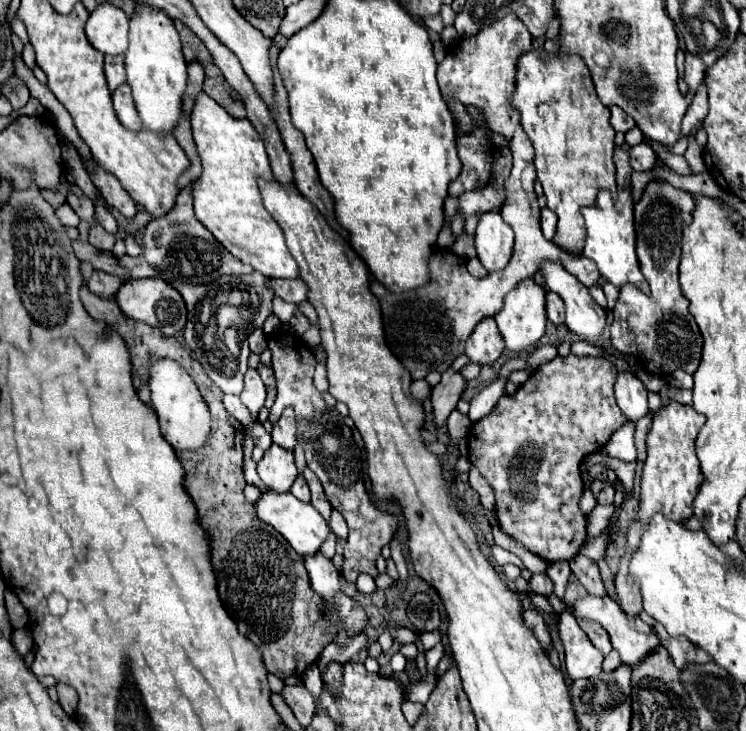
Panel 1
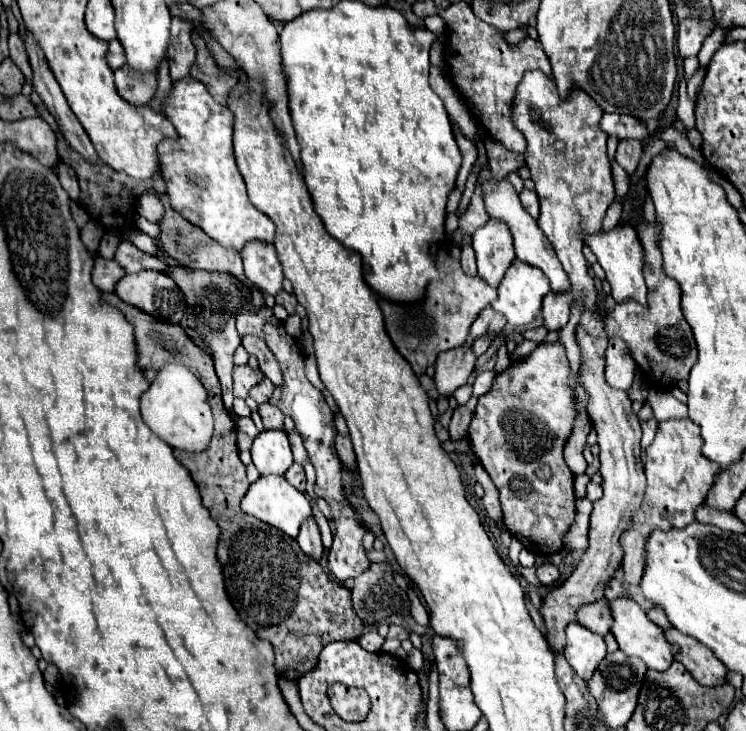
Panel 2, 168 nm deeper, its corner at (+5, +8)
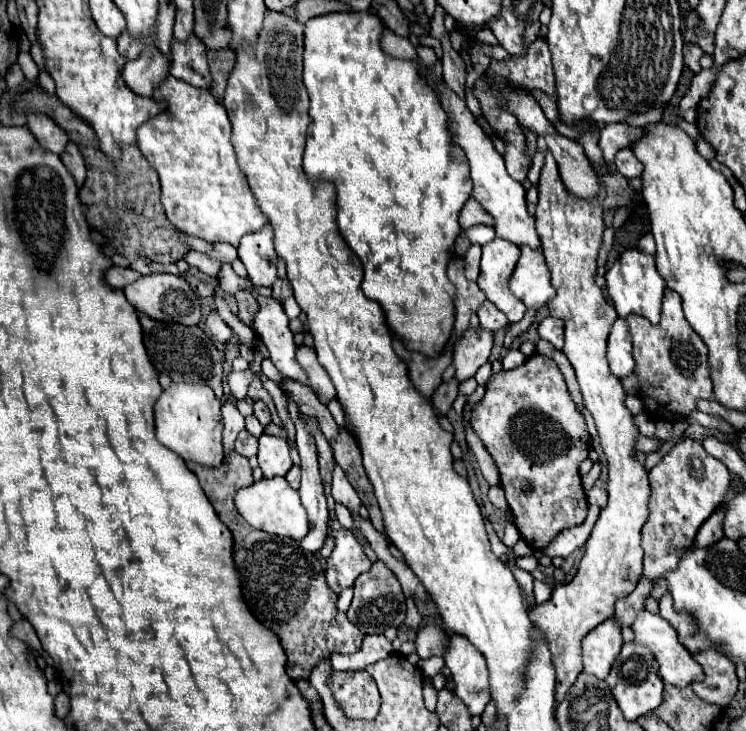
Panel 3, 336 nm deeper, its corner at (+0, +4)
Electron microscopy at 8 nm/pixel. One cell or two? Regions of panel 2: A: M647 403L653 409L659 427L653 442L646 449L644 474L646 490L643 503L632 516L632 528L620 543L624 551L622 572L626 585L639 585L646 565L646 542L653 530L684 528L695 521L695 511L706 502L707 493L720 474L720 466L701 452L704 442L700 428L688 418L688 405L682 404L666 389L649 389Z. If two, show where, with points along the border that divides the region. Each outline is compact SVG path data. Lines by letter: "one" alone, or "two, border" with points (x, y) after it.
A: two, border (687, 418), (666, 419), (659, 423)

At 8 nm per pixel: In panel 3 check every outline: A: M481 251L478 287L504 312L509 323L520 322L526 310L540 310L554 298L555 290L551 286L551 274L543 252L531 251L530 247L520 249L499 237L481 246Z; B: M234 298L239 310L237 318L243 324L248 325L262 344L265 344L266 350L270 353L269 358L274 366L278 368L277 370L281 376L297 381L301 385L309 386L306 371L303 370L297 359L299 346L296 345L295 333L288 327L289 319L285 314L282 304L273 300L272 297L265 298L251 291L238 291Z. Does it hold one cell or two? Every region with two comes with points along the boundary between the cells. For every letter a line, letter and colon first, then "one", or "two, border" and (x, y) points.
A: two, border (521, 249), (519, 258), (508, 279), (507, 287), (527, 309)
B: two, border (255, 294), (256, 310), (249, 326)

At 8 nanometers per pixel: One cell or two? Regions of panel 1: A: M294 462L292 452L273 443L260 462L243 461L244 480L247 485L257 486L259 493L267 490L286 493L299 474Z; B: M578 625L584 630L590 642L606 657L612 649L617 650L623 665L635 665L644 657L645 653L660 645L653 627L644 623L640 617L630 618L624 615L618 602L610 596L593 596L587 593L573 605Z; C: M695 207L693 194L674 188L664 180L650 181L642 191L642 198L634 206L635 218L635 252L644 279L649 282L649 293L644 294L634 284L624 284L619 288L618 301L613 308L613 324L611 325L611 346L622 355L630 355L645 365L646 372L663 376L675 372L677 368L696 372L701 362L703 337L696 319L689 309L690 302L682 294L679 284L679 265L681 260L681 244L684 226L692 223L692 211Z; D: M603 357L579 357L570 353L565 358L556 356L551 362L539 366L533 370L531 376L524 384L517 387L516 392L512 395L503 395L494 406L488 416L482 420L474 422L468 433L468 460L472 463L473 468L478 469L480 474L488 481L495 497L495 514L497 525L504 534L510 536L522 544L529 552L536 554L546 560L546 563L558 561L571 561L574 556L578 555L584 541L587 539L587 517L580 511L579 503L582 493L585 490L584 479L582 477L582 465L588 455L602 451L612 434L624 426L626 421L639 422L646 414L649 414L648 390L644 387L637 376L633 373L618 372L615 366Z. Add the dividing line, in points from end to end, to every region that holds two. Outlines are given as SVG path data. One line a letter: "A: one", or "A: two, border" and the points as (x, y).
A: two, border (257, 463), (257, 475), (268, 489)
B: two, border (577, 619), (596, 622), (607, 634), (613, 648)
C: one
D: two, border (619, 372), (613, 383), (613, 391), (619, 410), (627, 420)

